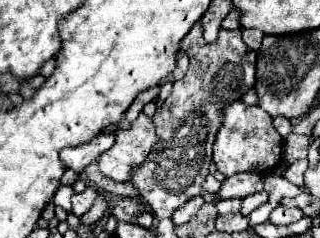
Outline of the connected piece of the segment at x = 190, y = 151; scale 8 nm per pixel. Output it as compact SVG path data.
M195 23L181 41L181 51L191 59L189 71L181 81L173 83L171 95L151 117L159 141L131 179L157 219L171 217L179 205L195 195L203 195L209 203L217 201L215 195L203 193L199 185L207 177L215 133L223 123L221 113L231 101L239 101L255 85L255 51L243 43L241 29L222 28L217 43L209 45L203 39L201 23Z

